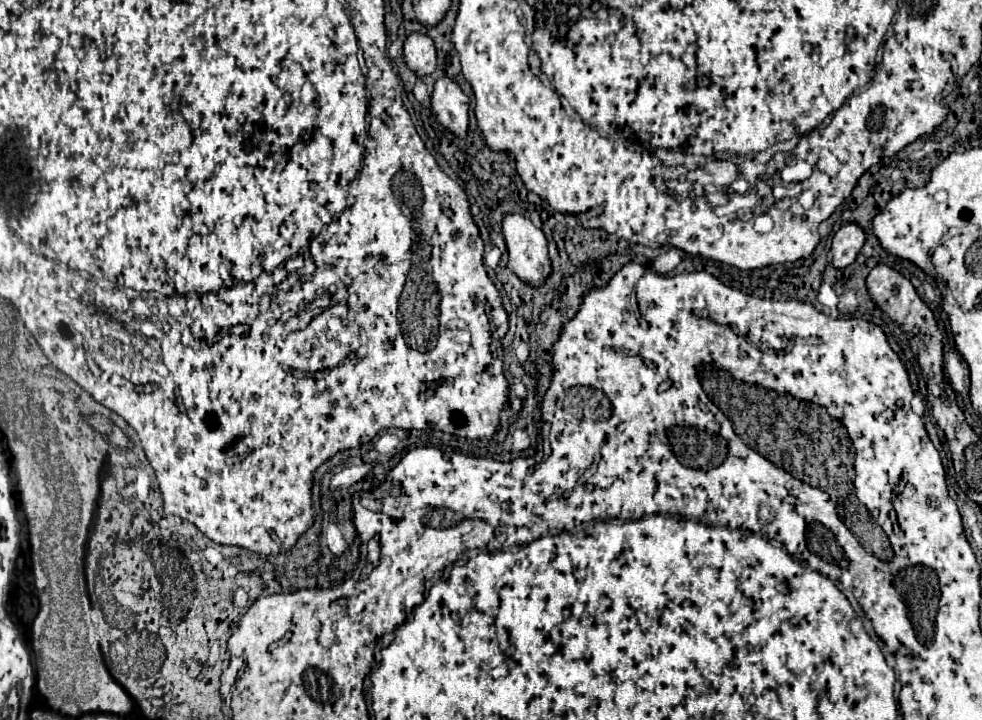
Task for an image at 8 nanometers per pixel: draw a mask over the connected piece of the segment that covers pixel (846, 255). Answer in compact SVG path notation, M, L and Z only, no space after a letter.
M844 224L832 240L832 264L836 268L850 266L866 242L866 232L858 224Z

